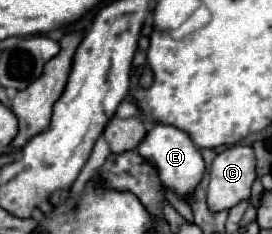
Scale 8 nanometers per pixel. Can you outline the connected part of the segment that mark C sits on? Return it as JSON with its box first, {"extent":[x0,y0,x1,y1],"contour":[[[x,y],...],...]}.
{"extent":[208,146,256,212],"contour":[[[232,146],[220,152],[212,162],[208,206],[220,212],[250,198],[250,188],[256,180],[256,158],[252,146]]]}

